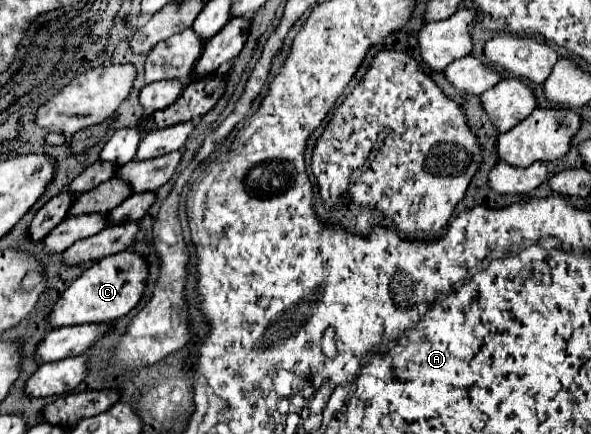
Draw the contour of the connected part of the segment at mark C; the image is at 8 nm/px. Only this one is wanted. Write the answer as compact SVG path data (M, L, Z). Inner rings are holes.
M125 250L97 260L61 294L49 316L49 326L61 328L87 322L113 322L129 314L141 302L147 274L147 260L133 250Z

